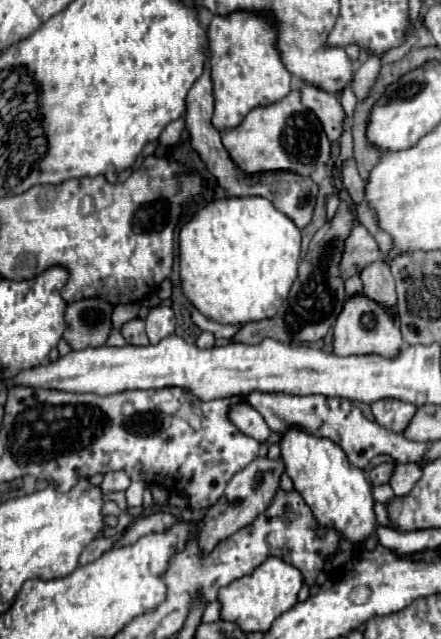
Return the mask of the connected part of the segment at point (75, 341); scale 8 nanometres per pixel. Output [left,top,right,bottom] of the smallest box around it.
[63,299,113,349]

